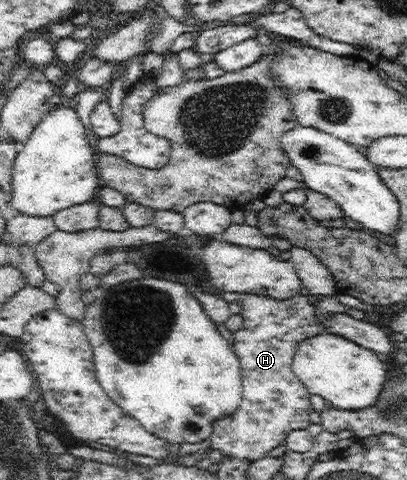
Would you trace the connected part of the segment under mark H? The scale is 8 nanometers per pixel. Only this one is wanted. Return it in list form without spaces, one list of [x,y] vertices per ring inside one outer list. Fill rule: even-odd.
[[[223,292],[221,298],[226,300],[228,304],[238,301],[243,309],[240,313],[243,317],[242,326],[233,332],[234,343],[232,345],[241,366],[243,391],[238,411],[235,411],[235,414],[232,414],[228,419],[222,418],[214,424],[210,438],[211,447],[219,449],[226,457],[238,457],[239,459],[246,459],[247,462],[253,462],[263,459],[274,447],[283,445],[294,430],[309,427],[312,411],[311,394],[293,373],[292,361],[296,349],[303,339],[315,337],[315,335],[327,332],[328,329],[317,319],[316,306],[307,300],[307,296],[300,293],[287,299],[278,300],[253,293]]]

